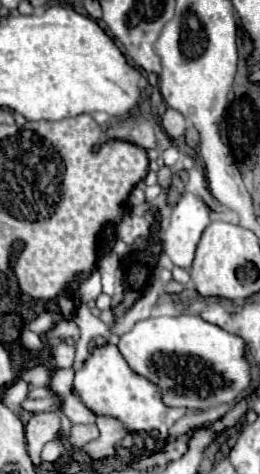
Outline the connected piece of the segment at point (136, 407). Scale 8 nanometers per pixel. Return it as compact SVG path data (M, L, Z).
M105 344L95 348L89 358L85 360L83 368L75 372L73 390L81 398L81 402L95 414L95 416L111 416L119 420L129 432L157 432L155 444L163 446L169 440L169 428L183 418L185 414L197 414L201 410L189 410L189 408L171 408L163 402L163 396L159 394L159 386L155 386L151 380L135 374L125 358L121 356L119 348L113 344Z

